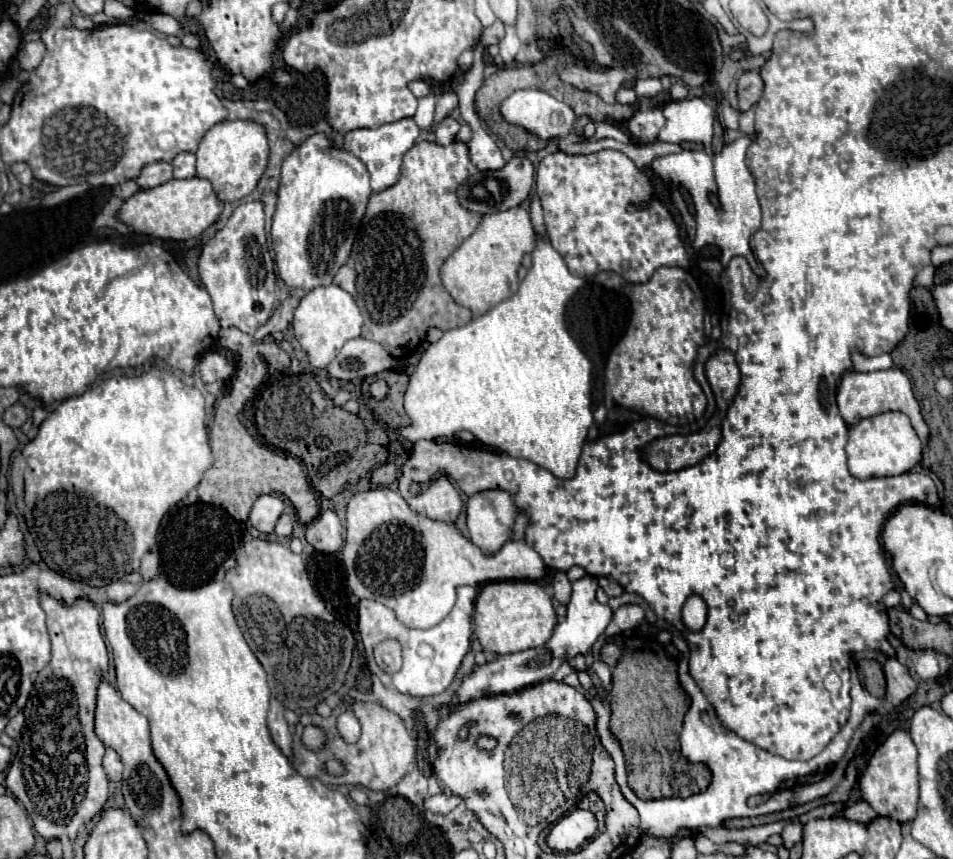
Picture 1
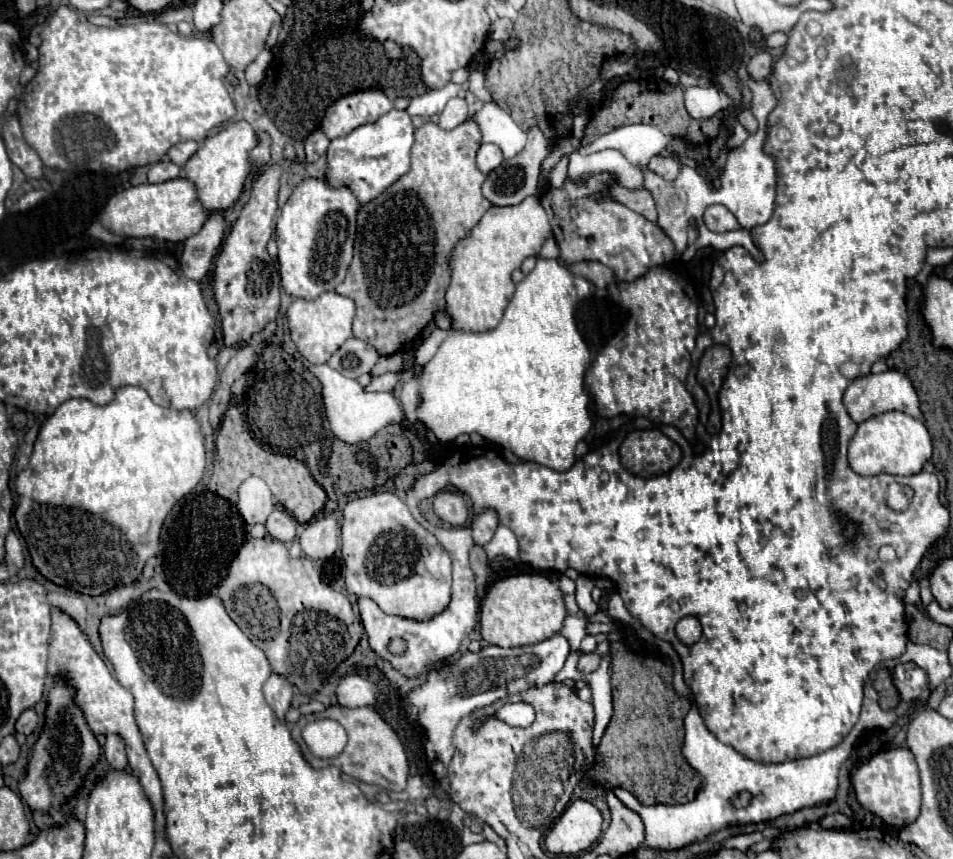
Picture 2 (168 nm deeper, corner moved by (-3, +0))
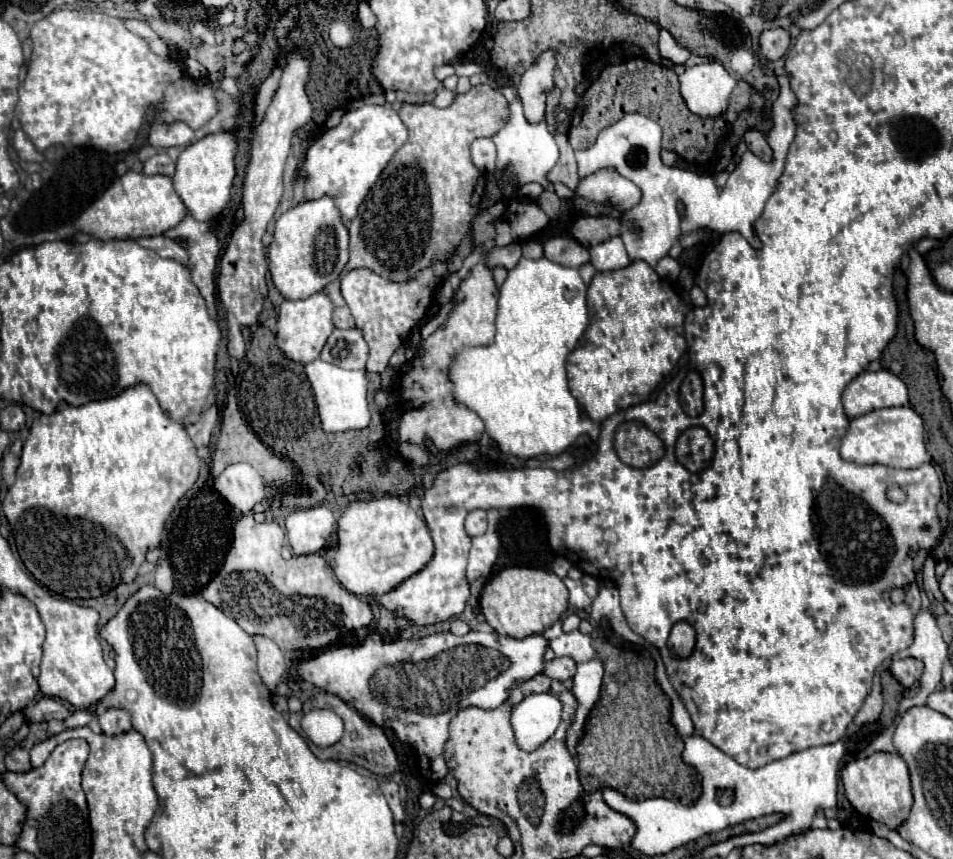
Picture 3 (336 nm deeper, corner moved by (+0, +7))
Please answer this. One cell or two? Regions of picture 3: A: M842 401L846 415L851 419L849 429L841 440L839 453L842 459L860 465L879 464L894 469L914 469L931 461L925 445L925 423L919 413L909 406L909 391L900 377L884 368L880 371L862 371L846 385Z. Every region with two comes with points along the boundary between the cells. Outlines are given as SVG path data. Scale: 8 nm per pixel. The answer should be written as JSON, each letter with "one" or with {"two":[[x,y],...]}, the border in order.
{"A":{"two":[[908,406],[875,408],[855,416],[851,420]]}}

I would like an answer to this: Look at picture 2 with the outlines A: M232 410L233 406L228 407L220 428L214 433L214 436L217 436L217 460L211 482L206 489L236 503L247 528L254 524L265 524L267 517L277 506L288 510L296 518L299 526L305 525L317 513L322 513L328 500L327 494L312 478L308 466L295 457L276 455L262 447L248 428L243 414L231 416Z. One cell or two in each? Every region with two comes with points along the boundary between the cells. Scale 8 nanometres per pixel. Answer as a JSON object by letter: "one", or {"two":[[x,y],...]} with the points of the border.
{"A":{"two":[[236,502],[236,489],[250,475],[257,475],[266,483],[277,505]]}}

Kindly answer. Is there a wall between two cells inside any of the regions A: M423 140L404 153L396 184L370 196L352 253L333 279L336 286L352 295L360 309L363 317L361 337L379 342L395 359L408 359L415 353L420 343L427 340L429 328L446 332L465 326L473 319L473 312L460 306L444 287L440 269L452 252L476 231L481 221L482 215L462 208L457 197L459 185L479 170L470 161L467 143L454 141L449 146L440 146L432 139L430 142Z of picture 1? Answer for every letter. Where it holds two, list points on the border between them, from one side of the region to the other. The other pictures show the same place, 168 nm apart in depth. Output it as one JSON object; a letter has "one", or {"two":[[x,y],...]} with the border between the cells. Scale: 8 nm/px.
{"A":"one"}

